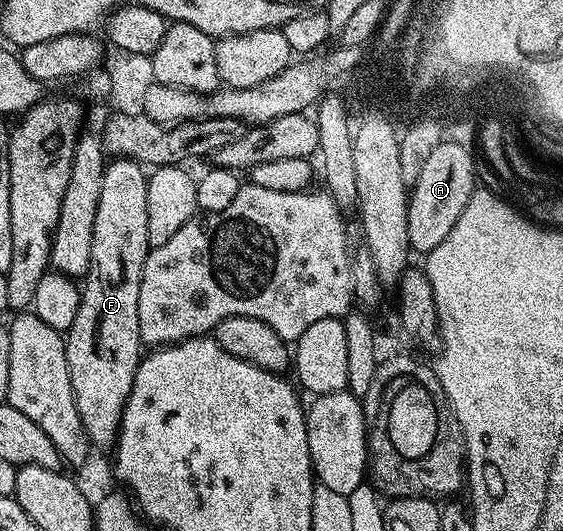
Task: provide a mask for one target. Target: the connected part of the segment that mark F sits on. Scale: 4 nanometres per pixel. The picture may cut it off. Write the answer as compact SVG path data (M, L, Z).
M128 157L109 160L102 175L102 195L98 195L98 211L94 215L94 235L90 243L90 267L82 278L78 316L66 331L64 350L70 371L70 383L89 442L100 449L115 446L120 435L120 420L126 399L134 387L134 375L142 360L142 342L138 331L138 291L142 287L142 267L148 258L146 235L146 187L149 174L145 166Z

